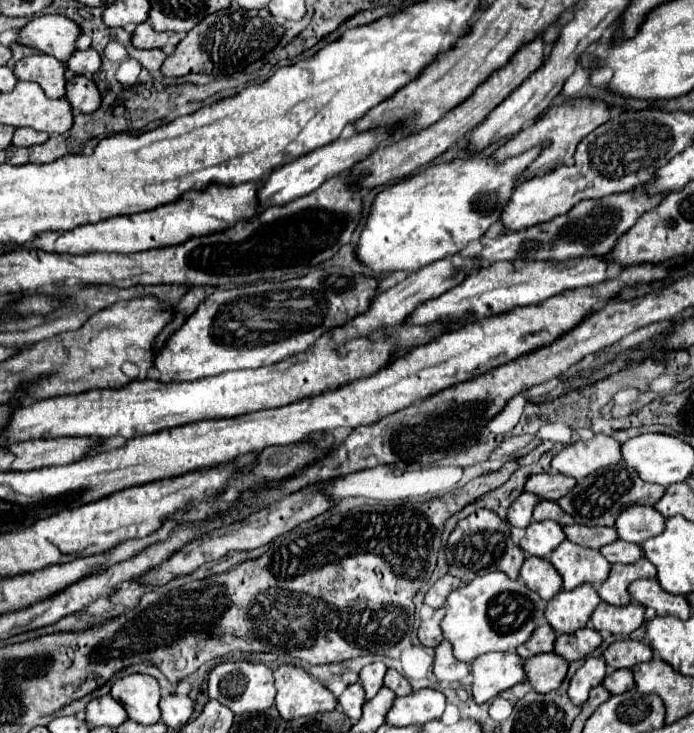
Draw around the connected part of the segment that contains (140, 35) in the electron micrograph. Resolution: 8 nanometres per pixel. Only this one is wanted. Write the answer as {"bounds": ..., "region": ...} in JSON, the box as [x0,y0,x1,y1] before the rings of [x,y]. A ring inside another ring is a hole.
{"bounds":[132,21,170,49],"region":[[[150,21],[136,25],[132,33],[132,45],[136,49],[160,49],[166,43],[170,43],[170,33],[156,33]]]}

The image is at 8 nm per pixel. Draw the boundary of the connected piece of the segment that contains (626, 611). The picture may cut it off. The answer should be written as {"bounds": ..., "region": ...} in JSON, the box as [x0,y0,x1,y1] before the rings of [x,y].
{"bounds":[590,601,644,635],"region":[[[602,601],[592,613],[590,623],[596,631],[608,631],[614,635],[630,635],[644,623],[644,607],[640,603],[614,607]]]}

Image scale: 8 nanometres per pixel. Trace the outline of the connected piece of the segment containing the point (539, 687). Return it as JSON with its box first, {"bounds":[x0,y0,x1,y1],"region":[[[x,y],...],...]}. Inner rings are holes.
{"bounds":[524,653,568,693],"region":[[[540,653],[524,661],[526,681],[536,693],[548,693],[560,687],[568,671],[568,663],[554,653]]]}

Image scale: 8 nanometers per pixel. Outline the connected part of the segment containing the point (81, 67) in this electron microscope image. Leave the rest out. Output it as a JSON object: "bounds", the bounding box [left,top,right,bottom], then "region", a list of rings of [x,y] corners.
{"bounds":[66,49,100,75],"region":[[[94,49],[74,51],[66,61],[66,69],[74,75],[92,75],[100,69],[100,55]]]}

